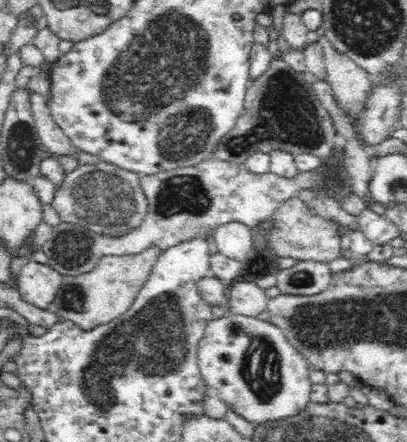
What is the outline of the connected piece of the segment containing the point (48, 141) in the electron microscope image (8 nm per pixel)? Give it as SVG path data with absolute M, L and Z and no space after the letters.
M27 89L31 111L35 121L37 135L42 144L53 154L58 156L71 156L77 158L77 149L72 146L64 131L58 126L56 119L53 119L50 110L49 100L40 93L34 93Z

